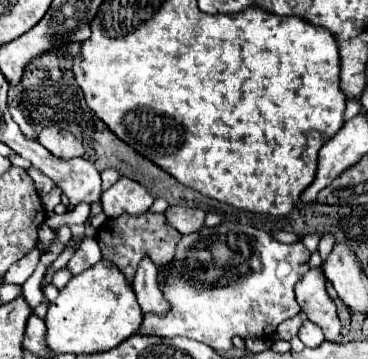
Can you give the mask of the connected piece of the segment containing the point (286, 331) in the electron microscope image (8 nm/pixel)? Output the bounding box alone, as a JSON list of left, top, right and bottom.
[278,314,306,340]

